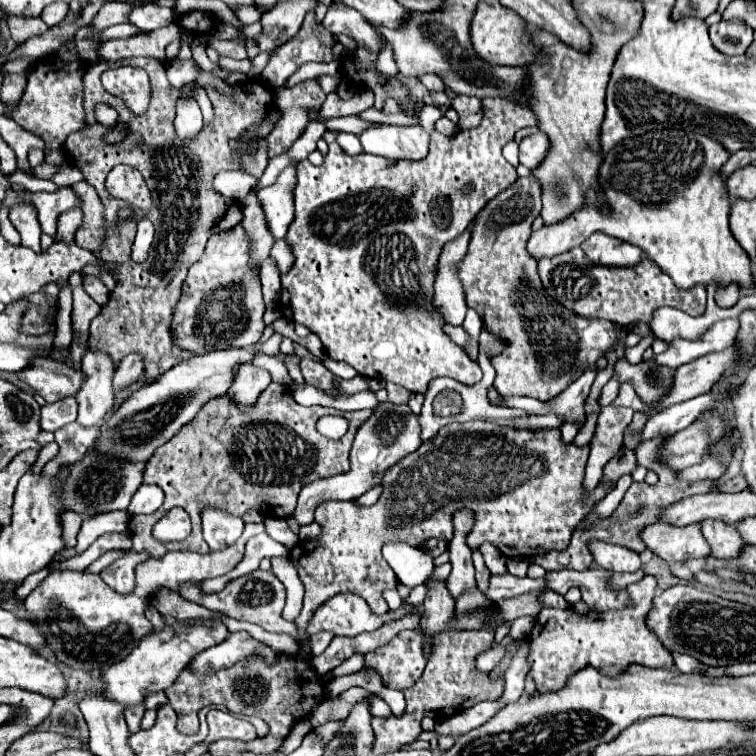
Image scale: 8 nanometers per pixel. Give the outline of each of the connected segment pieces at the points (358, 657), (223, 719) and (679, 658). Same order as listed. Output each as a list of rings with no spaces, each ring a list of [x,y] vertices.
[[[354,654],[348,660],[344,661],[340,666],[332,670],[333,678],[358,672],[359,670],[361,670],[363,662],[363,654]]]
[[[210,710],[208,712],[208,726],[210,726],[208,740],[198,744],[198,750],[206,750],[208,752],[208,744],[212,740],[216,740],[216,738],[236,739],[247,742],[257,737],[256,730],[252,724],[220,710]]]
[[[672,652],[674,658],[674,666],[680,672],[700,672],[700,668],[704,668],[704,664],[700,664],[696,658],[688,656],[688,654],[680,654],[680,652]]]

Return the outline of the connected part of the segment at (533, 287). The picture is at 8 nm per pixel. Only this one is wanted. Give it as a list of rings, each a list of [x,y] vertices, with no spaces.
[[[532,174],[526,178],[518,178],[504,192],[494,196],[476,216],[468,252],[458,264],[458,278],[466,294],[466,306],[474,308],[484,322],[484,328],[504,344],[504,350],[500,354],[490,356],[490,364],[496,370],[496,390],[500,394],[530,396],[544,402],[552,400],[552,396],[558,396],[568,384],[572,384],[572,380],[576,380],[576,376],[580,376],[580,372],[584,372],[584,368],[592,368],[596,360],[618,342],[622,328],[608,320],[576,316],[576,312],[562,308],[554,298],[548,296],[548,292],[544,292],[538,276],[538,262],[528,256],[526,250],[528,238],[532,234],[532,222],[540,214],[540,208],[542,188]]]

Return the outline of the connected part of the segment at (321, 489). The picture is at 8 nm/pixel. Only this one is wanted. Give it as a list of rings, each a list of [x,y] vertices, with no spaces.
[[[382,402],[370,420],[366,420],[356,434],[354,446],[352,446],[352,468],[346,474],[316,480],[312,484],[306,484],[300,490],[298,496],[298,506],[294,510],[294,518],[298,520],[300,526],[312,524],[314,521],[314,510],[320,502],[324,500],[356,500],[370,488],[378,486],[382,482],[384,472],[392,466],[398,464],[404,456],[420,448],[420,422],[418,416],[410,410],[410,406],[396,406],[392,402]]]

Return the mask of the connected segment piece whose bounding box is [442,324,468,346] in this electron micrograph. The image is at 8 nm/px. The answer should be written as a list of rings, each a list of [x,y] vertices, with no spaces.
[[[444,324],[442,330],[444,330],[446,336],[450,336],[452,342],[456,342],[458,346],[464,346],[464,342],[466,342],[468,336],[466,336],[466,332],[462,330],[462,326],[450,326],[450,324]]]

